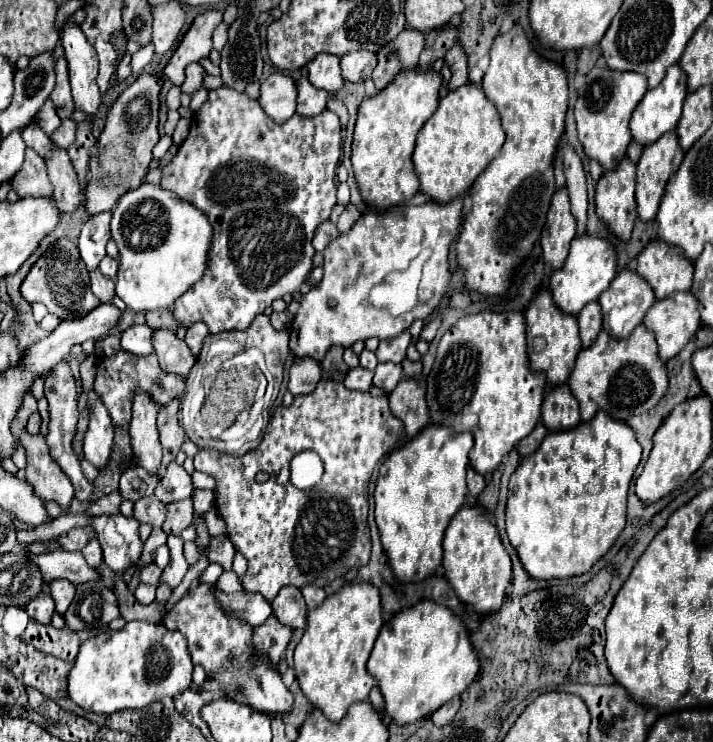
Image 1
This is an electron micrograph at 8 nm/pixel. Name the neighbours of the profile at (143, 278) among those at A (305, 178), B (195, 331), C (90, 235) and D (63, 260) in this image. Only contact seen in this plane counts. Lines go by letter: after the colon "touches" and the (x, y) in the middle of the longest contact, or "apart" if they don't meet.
A: touches (209, 241)
B: apart
C: touches (109, 225)
D: apart

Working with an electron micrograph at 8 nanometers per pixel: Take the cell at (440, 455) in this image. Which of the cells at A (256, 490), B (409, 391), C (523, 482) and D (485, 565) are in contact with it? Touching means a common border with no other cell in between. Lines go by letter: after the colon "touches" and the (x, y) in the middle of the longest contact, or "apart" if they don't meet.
A: touches (387, 455)
B: touches (419, 431)
C: apart
D: touches (444, 532)

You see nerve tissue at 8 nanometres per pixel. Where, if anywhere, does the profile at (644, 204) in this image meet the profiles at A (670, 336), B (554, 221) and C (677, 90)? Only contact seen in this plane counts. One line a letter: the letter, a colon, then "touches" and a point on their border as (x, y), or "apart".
A: apart
B: apart
C: touches (660, 137)

